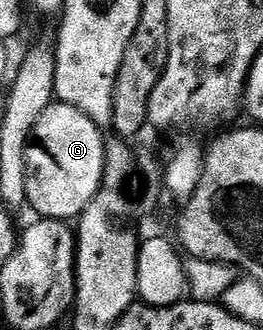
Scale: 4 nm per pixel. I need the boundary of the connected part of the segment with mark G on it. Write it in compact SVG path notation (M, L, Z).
M58 100L52 102L45 112L41 112L41 120L37 120L33 141L27 148L27 201L28 207L36 210L39 218L58 218L75 220L83 209L95 198L103 184L103 151L105 149L104 131L85 112L76 106L70 106Z

